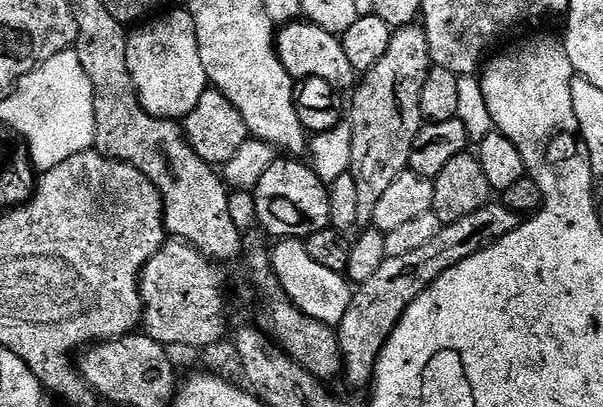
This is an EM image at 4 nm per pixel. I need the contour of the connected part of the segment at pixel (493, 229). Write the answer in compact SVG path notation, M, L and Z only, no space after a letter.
M492 201L485 204L477 213L469 213L469 217L461 217L461 221L453 221L443 226L426 245L401 257L387 257L381 261L377 273L369 277L369 281L358 284L345 309L345 317L337 324L339 348L343 354L342 378L347 378L351 387L363 387L372 382L375 377L375 366L381 357L381 349L389 341L393 329L401 321L405 309L441 273L453 269L453 265L461 265L469 257L481 253L487 247L491 247L501 237L513 233L521 222L521 216L513 213L502 201Z

